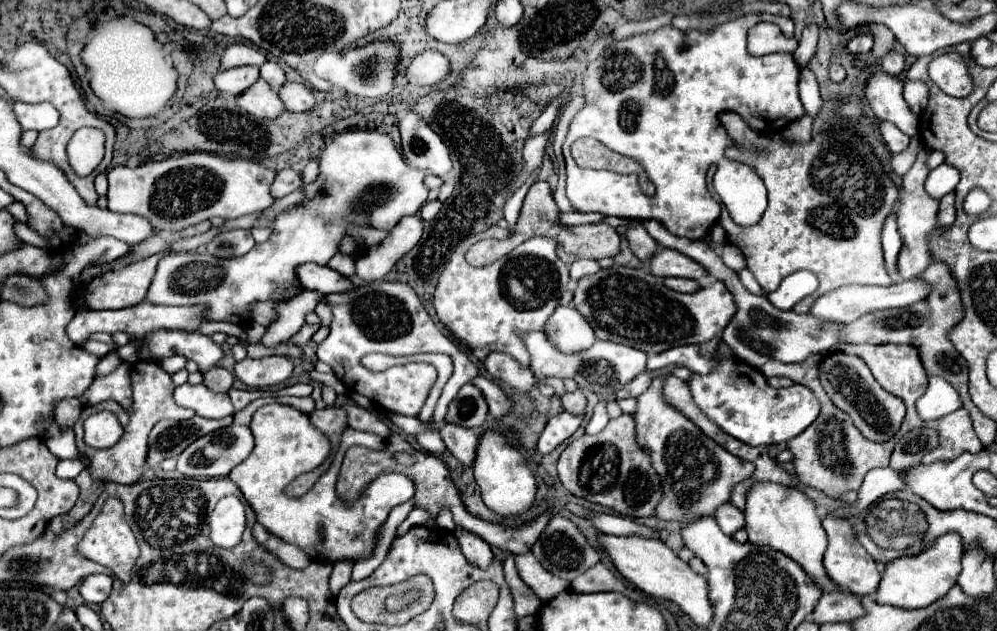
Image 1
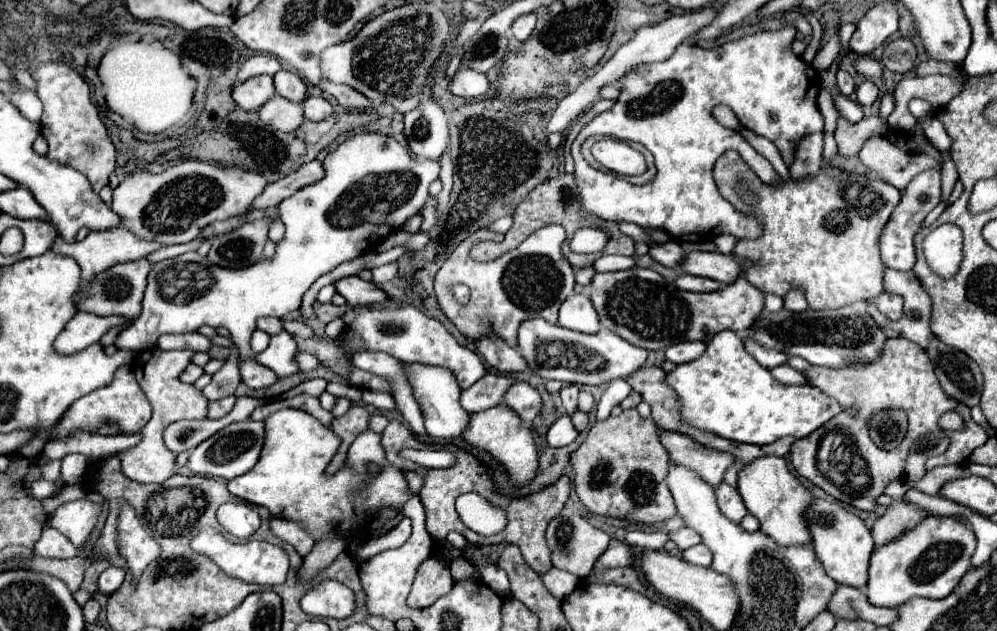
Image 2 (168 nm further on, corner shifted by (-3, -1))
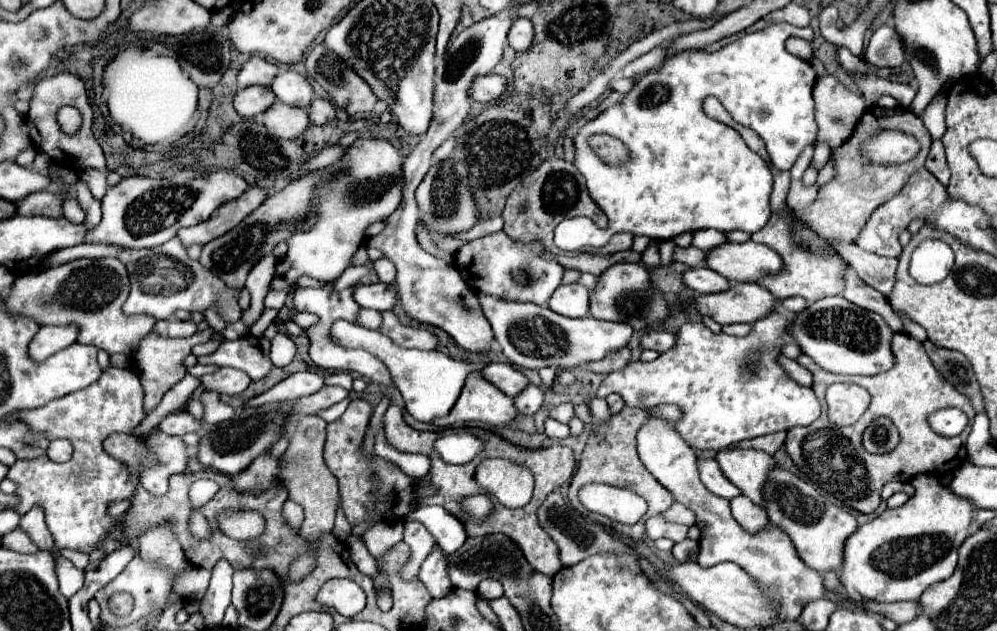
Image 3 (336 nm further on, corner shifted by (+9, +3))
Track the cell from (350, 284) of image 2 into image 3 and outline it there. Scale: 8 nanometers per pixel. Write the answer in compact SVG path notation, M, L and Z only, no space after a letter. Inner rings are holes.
M382 282L366 284L356 288L354 300L362 308L374 308L378 312L386 312L398 304L398 290L394 284L382 284Z

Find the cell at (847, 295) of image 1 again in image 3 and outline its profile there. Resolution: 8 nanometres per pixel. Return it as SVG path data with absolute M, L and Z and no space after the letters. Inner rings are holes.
M902 316L902 322L905 333L909 334L913 338L916 338L920 342L927 340L926 330L922 326L912 322L909 318L906 318L906 316Z

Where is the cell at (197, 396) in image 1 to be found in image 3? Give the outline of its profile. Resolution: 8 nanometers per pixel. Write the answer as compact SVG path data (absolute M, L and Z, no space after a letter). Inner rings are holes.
M212 392L202 394L202 404L204 404L204 422L206 424L226 422L234 416L234 408L224 404L218 394L212 394Z

